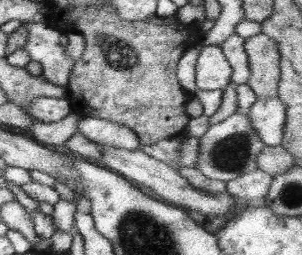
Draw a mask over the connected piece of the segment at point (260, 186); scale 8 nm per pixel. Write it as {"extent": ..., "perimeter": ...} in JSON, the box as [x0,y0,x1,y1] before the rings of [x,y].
{"extent":[226,169,272,202],"perimeter":[[[256,169],[226,182],[226,192],[242,202],[260,199],[269,192],[272,180],[270,174]]]}

